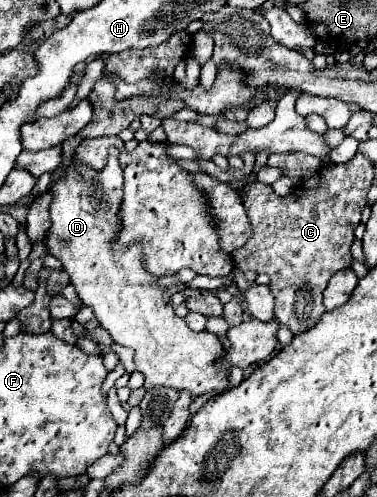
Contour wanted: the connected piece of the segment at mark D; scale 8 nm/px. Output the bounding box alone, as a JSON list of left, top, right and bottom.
[46,147,230,398]

